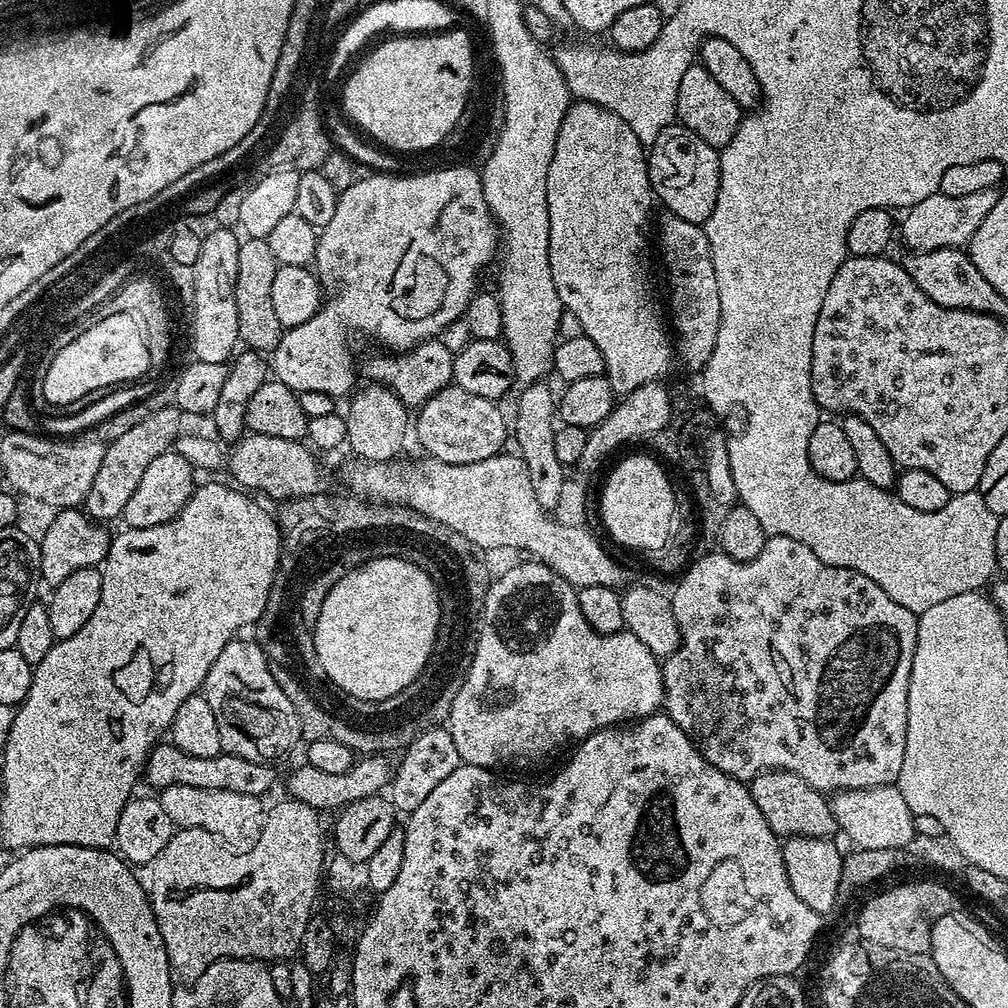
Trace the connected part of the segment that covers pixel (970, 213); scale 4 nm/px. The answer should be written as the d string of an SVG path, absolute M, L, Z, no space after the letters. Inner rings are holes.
M996 188L978 190L978 194L966 194L963 198L950 198L950 194L935 192L930 198L922 198L914 207L903 213L904 221L899 221L898 232L904 235L905 249L914 252L929 252L943 248L964 248L971 241L974 230L982 226L982 221L998 202L1000 192Z

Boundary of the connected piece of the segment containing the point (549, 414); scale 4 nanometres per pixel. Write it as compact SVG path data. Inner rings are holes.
M547 383L529 384L516 402L516 424L514 420L514 440L518 447L518 455L524 459L528 468L530 482L534 486L534 494L538 502L546 510L555 510L566 481L566 465L558 462L558 453L554 451L554 438L558 424L558 400L547 388Z

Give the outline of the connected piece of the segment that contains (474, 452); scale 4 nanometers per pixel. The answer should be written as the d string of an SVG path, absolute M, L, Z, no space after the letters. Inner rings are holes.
M449 386L438 390L425 404L420 405L414 416L414 436L420 439L427 455L433 460L451 464L482 462L505 451L504 439L509 439L510 424L500 413L501 405L495 400L478 398L478 394L466 394L466 390Z

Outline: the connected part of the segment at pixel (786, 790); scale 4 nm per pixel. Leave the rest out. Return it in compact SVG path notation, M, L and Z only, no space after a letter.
M773 770L758 774L751 780L750 787L758 810L762 810L762 818L766 818L770 830L774 830L776 836L813 836L822 840L837 835L836 819L829 797L810 786L806 778L798 778L798 774L793 772Z

